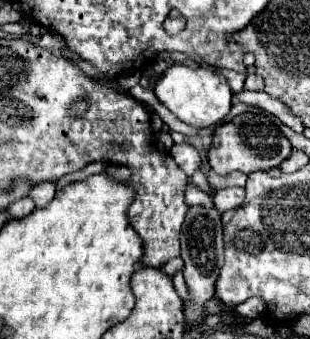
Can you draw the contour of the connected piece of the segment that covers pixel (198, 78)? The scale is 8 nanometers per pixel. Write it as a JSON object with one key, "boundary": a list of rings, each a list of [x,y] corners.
{"boundary":[[[186,65],[168,67],[162,73],[162,77],[156,81],[154,95],[180,121],[184,121],[186,125],[192,125],[196,129],[220,125],[230,111],[230,99],[232,99],[232,91],[230,91],[230,87],[228,87],[228,83],[222,75],[218,75],[214,71],[208,71],[204,67],[190,69]]]}

